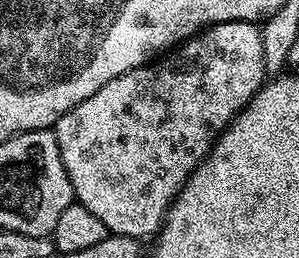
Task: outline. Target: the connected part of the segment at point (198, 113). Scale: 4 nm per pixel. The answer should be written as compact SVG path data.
M252 21L213 23L211 27L184 40L163 57L146 63L138 69L130 69L130 73L122 73L122 77L114 77L114 81L106 81L106 85L102 85L102 89L98 89L98 93L86 97L86 101L82 101L78 105L74 105L74 109L70 109L70 113L63 115L54 128L58 141L58 153L62 157L62 165L66 169L66 173L70 177L75 202L90 209L90 213L94 213L94 217L98 217L98 221L102 221L102 225L106 225L106 229L111 234L125 235L141 241L147 240L147 235L155 236L163 227L172 202L178 197L178 193L184 188L186 181L194 173L194 169L212 152L216 138L231 125L236 114L260 92L260 88L264 86L265 82L263 33L261 28Z

